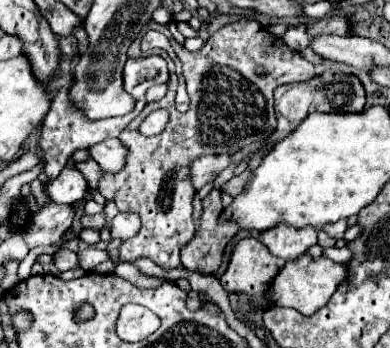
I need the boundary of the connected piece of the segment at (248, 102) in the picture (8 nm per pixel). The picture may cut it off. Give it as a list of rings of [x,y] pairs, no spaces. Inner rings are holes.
[[[241,18],[235,24],[221,28],[199,52],[189,52],[179,46],[167,26],[159,26],[153,20],[147,24],[145,32],[147,30],[159,30],[171,40],[173,50],[183,64],[191,106],[185,114],[175,110],[173,98],[163,98],[145,106],[143,112],[119,134],[119,140],[129,148],[125,168],[117,174],[105,172],[97,190],[107,200],[115,200],[121,212],[137,212],[141,216],[143,226],[139,234],[125,240],[119,248],[119,258],[123,262],[147,256],[163,268],[177,268],[181,266],[181,248],[195,234],[191,202],[197,190],[191,186],[191,162],[201,156],[235,154],[253,142],[269,138],[277,126],[273,110],[275,88],[287,82],[305,82],[303,78],[311,80],[315,76],[315,66],[299,52],[293,52],[289,46],[267,34],[257,20]],[[259,66],[267,70],[263,76],[257,74]],[[161,108],[169,112],[165,130],[157,136],[141,134],[139,124],[149,112]]]

